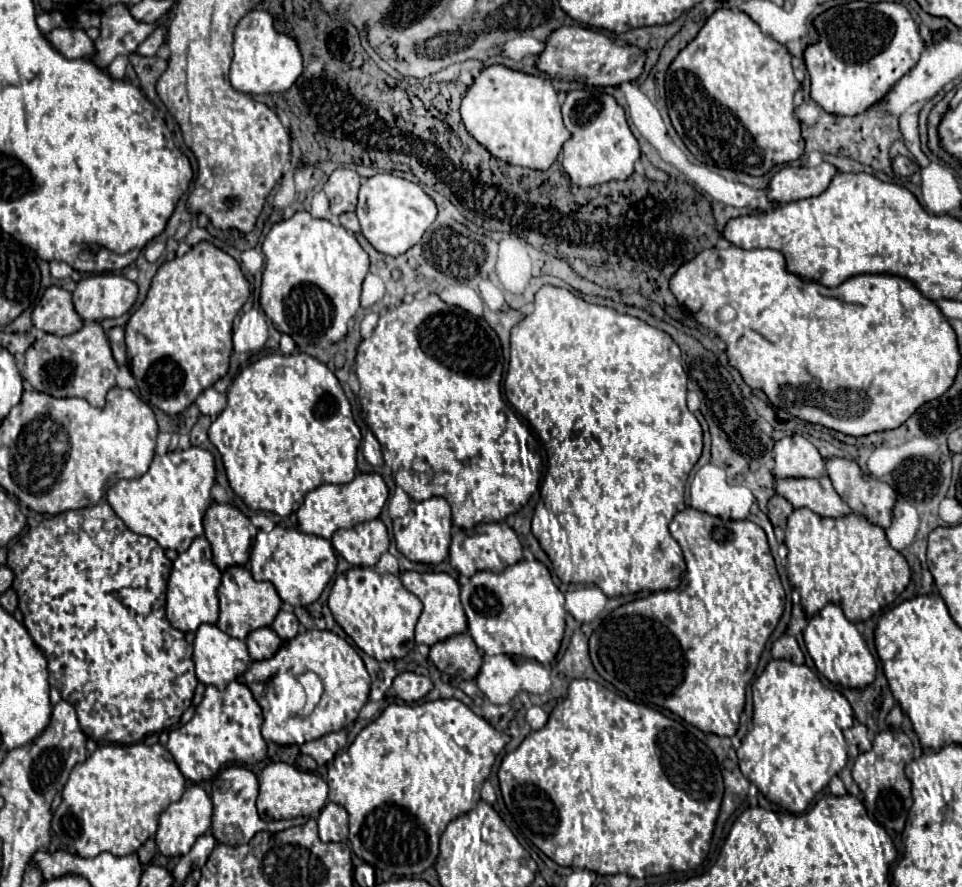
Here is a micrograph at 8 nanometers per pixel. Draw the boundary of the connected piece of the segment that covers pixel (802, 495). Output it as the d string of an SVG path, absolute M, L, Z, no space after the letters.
M822 476L822 478L776 478L776 494L786 498L790 504L794 504L794 508L804 506L804 508L810 508L812 512L816 512L820 516L840 518L840 516L846 516L848 512L852 512L842 502L842 498L836 494L828 476Z

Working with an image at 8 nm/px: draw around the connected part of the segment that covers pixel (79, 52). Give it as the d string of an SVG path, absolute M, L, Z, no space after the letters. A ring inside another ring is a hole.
M56 28L46 34L46 38L50 40L50 44L54 38L54 48L66 58L88 58L96 54L94 42L80 28Z

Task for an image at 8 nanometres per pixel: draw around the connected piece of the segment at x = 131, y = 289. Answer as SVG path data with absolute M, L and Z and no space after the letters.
M94 274L82 278L72 302L82 320L100 322L126 314L138 296L138 286L122 274Z

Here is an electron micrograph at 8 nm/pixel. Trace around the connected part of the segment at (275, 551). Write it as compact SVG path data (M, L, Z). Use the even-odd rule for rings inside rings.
M276 526L272 532L260 530L250 554L250 572L254 580L272 582L278 596L292 606L306 606L318 600L334 570L336 554L326 538L304 534L300 530L290 530L284 526Z

